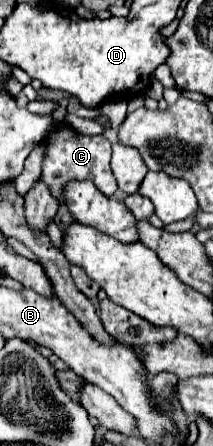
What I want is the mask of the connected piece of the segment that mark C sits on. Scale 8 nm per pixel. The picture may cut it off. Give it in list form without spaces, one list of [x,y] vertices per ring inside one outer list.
[[[54,122],[50,128],[50,134],[44,142],[44,160],[42,160],[42,176],[40,182],[44,182],[50,190],[50,194],[64,202],[64,186],[70,180],[92,180],[94,186],[102,194],[114,194],[118,190],[116,178],[110,170],[110,156],[112,156],[112,144],[104,136],[86,136],[76,132],[68,122]]]

